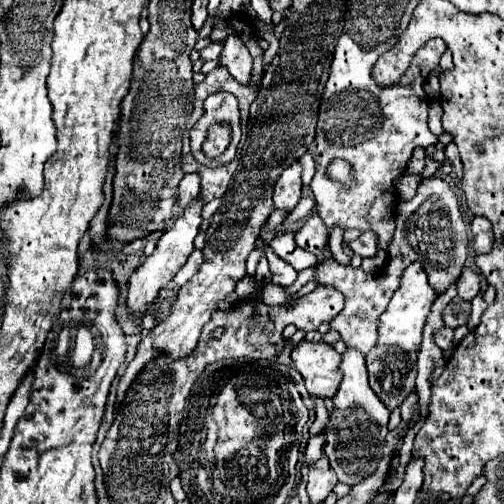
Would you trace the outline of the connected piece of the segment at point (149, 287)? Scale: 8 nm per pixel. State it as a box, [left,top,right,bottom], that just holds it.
[126,199,202,325]

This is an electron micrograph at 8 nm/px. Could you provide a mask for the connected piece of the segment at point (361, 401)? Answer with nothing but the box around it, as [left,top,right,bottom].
[324,349,390,485]

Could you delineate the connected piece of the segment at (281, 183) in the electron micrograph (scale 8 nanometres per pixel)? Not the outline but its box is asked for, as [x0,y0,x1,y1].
[274,163,302,213]

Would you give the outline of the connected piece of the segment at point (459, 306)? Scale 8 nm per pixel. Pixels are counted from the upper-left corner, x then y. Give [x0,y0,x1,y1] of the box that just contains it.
[444,297,472,327]

